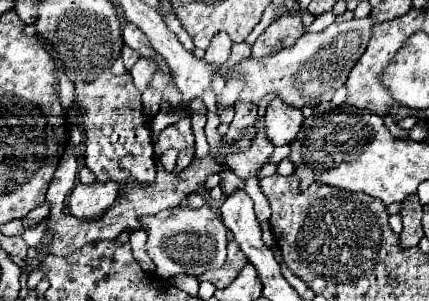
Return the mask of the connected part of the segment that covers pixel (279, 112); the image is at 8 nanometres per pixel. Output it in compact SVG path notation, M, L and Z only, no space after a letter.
M275 98L265 112L265 128L267 128L267 138L275 144L275 146L283 146L289 144L299 128L303 124L303 114L301 110L281 102L279 98Z

